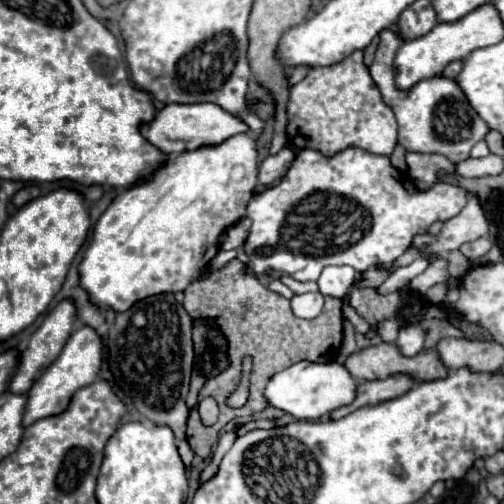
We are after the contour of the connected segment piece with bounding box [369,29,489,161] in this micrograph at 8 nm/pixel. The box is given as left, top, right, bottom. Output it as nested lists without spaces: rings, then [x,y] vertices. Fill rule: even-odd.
[[[385,29],[379,33],[379,47],[375,53],[375,61],[369,67],[369,73],[375,81],[375,85],[381,91],[383,101],[393,109],[397,123],[399,123],[399,143],[407,151],[419,151],[419,153],[441,153],[449,161],[463,161],[469,157],[471,147],[483,139],[483,135],[489,131],[487,123],[481,121],[477,111],[469,105],[463,89],[459,83],[445,75],[435,75],[429,79],[423,79],[415,83],[411,89],[401,91],[395,85],[395,69],[393,59],[403,45],[403,39],[393,33],[391,29]]]

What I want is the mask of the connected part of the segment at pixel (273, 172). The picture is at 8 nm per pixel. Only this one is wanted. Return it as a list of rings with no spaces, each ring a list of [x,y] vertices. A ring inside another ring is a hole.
[[[283,149],[281,153],[269,155],[267,159],[263,159],[263,163],[259,165],[259,183],[271,185],[273,181],[281,179],[287,173],[293,159],[295,155],[289,149]]]

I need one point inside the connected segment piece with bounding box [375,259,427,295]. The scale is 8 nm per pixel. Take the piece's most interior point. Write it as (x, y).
(401, 275)

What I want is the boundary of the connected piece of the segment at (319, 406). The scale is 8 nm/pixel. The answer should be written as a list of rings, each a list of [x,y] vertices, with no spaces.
[[[299,361],[291,367],[287,367],[285,371],[277,373],[269,381],[269,385],[265,389],[265,397],[271,403],[271,407],[275,407],[275,409],[283,409],[297,419],[317,421],[317,419],[329,415],[331,411],[353,403],[357,397],[357,381],[345,369],[345,365],[341,365],[337,361],[331,361],[331,363]]]

